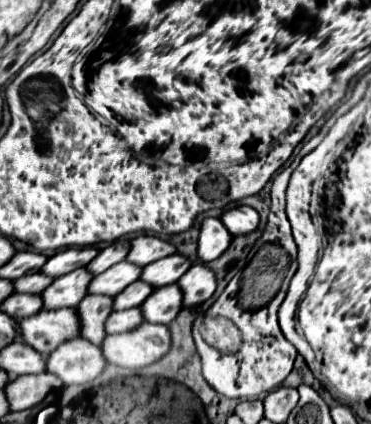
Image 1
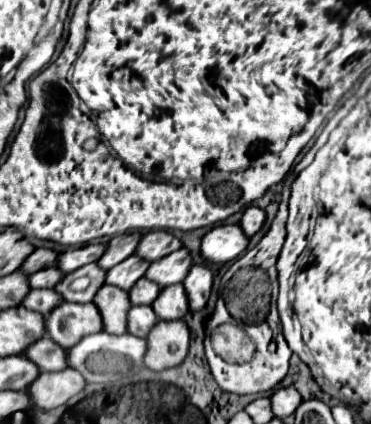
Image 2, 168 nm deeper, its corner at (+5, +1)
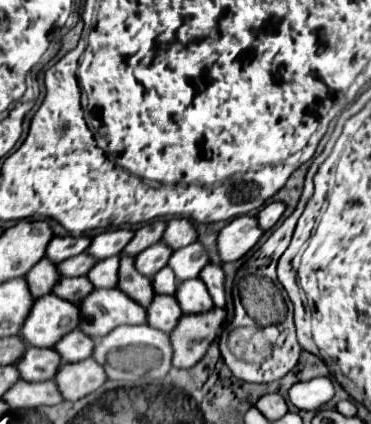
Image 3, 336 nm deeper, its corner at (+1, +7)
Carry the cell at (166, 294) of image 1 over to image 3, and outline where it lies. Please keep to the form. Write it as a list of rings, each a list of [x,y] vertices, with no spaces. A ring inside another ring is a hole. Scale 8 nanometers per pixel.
[[[200,278],[184,280],[178,286],[174,296],[178,298],[184,314],[200,314],[200,312],[208,312],[210,308],[214,308],[214,302],[208,294],[208,288]]]

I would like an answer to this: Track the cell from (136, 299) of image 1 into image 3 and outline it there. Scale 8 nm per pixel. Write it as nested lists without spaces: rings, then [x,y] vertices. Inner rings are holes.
[[[162,268],[154,278],[152,278],[152,284],[154,284],[154,290],[156,294],[174,294],[176,288],[178,288],[178,280],[172,272],[172,268]]]

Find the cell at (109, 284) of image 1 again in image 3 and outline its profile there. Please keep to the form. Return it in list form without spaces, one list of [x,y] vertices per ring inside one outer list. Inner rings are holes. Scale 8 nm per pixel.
[[[156,242],[154,246],[146,248],[144,252],[140,252],[140,254],[136,256],[136,270],[138,270],[140,274],[152,278],[156,272],[160,272],[160,270],[168,264],[172,252],[174,252],[174,250],[172,250],[170,246],[166,246],[164,242]]]

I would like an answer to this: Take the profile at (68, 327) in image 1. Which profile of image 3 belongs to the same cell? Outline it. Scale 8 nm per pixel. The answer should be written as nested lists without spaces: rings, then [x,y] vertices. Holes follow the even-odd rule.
[[[118,288],[94,290],[92,296],[80,304],[78,328],[94,340],[122,324],[146,324],[146,308]]]

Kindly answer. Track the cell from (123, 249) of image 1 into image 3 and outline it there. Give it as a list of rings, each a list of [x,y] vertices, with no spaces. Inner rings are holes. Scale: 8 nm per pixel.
[[[154,220],[146,226],[142,226],[140,230],[136,230],[134,238],[130,240],[130,244],[124,248],[124,254],[132,254],[132,256],[138,256],[142,250],[146,250],[148,246],[156,244],[162,240],[162,234],[166,230],[166,222],[164,220]]]

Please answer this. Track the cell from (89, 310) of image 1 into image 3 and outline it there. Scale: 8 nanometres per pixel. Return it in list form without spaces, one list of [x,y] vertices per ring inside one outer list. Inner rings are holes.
[[[120,256],[120,290],[124,290],[124,294],[132,296],[134,300],[138,300],[138,304],[142,306],[150,306],[152,298],[154,298],[154,288],[152,288],[152,280],[142,276],[140,272],[136,272],[134,268],[134,256]]]

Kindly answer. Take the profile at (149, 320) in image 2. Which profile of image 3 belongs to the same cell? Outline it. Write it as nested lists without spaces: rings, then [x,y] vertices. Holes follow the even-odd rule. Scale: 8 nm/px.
[[[160,294],[154,296],[154,304],[150,304],[148,308],[148,324],[164,332],[172,332],[180,318],[182,310],[176,296],[160,296]]]

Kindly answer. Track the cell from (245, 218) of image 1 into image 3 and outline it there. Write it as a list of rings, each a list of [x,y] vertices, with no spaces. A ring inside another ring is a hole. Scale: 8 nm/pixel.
[[[270,202],[270,204],[266,204],[266,206],[260,210],[260,214],[258,214],[260,228],[262,228],[262,230],[270,230],[270,228],[278,222],[278,218],[282,216],[284,210],[286,210],[286,204],[284,204],[284,202]]]

